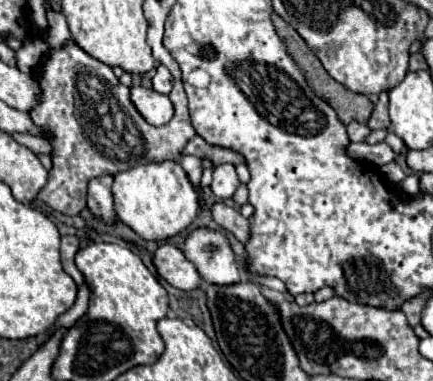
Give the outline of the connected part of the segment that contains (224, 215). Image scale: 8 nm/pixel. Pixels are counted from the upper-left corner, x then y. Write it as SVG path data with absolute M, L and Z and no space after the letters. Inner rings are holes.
M217 201L217 203L213 203L213 207L211 207L211 215L213 215L213 219L215 219L223 229L227 229L229 233L233 233L241 243L247 241L249 221L243 219L243 215L241 215L239 211L235 211L233 207L225 205L223 201Z

